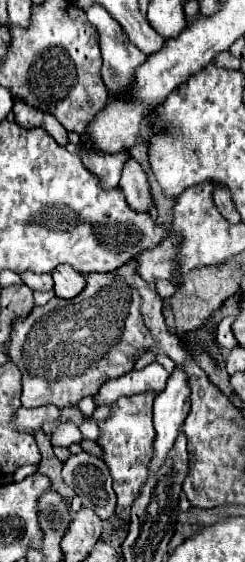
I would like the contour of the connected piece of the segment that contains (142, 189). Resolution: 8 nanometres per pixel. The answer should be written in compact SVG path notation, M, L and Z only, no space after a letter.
M128 157L124 169L122 169L122 179L120 179L120 189L126 197L126 203L130 205L132 211L136 213L144 213L148 211L152 205L152 195L150 195L150 185L148 185L148 177L142 171L140 163L134 157Z

